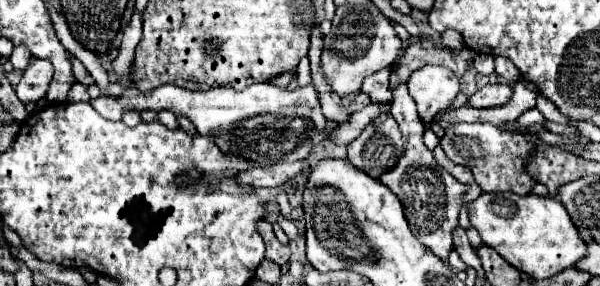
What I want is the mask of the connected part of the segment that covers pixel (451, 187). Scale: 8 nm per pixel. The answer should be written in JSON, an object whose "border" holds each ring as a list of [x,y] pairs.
{"border":[[[406,85],[394,87],[392,93],[394,93],[394,99],[392,99],[390,115],[400,125],[400,131],[404,137],[404,157],[398,161],[396,169],[390,169],[388,173],[384,173],[380,181],[400,199],[412,233],[422,241],[422,245],[426,245],[432,253],[436,253],[440,259],[446,261],[452,249],[452,231],[458,225],[458,211],[462,205],[462,195],[466,193],[466,185],[462,185],[448,171],[436,165],[432,151],[428,151],[426,145],[422,143],[424,125],[416,113],[416,103],[408,95]]]}

